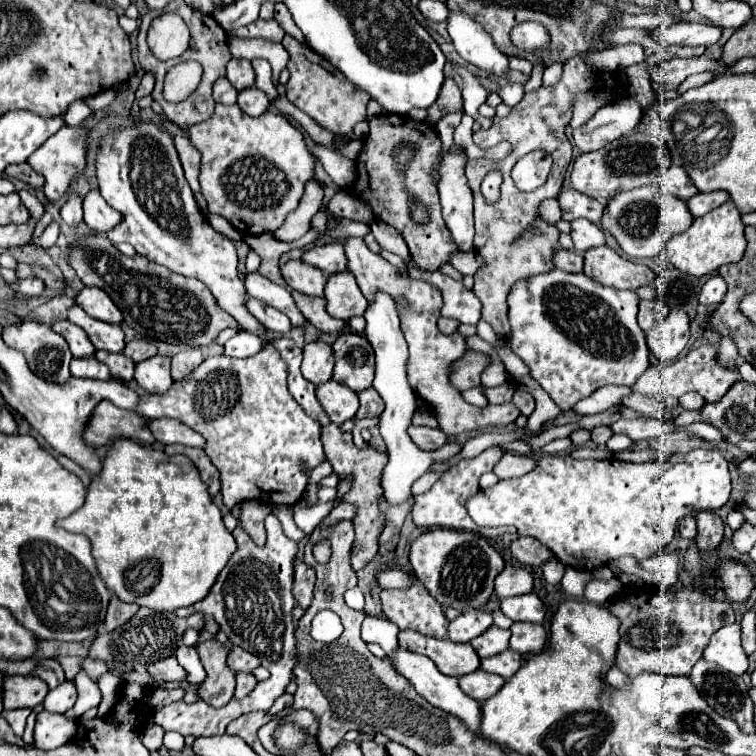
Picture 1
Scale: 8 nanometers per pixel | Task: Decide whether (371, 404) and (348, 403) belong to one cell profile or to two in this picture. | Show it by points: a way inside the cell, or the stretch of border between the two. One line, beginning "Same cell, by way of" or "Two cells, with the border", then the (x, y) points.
Two cells, with the border (356, 417), (357, 411), (360, 407), (358, 394)

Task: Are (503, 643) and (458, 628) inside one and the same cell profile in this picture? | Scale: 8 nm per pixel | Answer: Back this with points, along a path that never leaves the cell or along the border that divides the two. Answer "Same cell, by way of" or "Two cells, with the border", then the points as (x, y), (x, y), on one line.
Two cells, with the border (471, 642), (471, 639), (482, 635), (494, 624)

